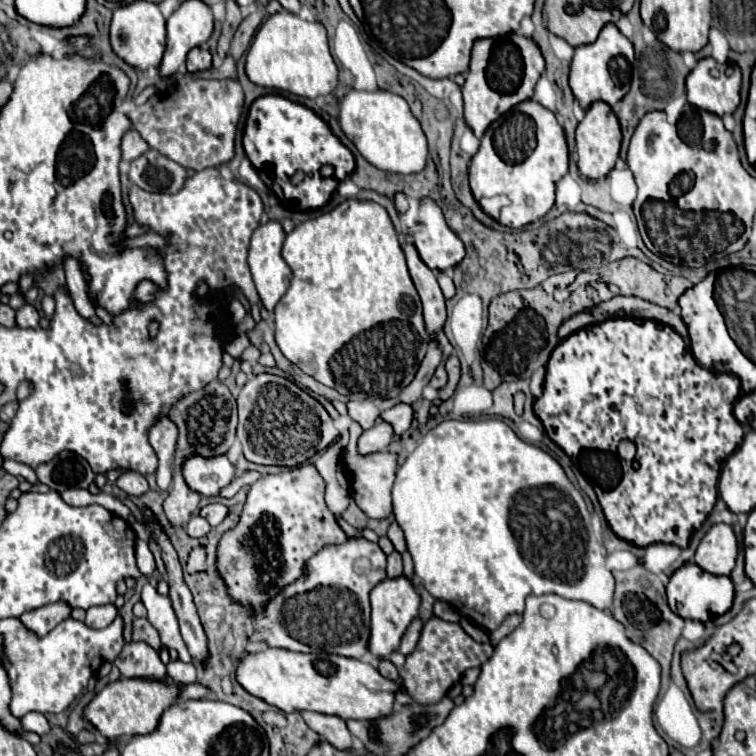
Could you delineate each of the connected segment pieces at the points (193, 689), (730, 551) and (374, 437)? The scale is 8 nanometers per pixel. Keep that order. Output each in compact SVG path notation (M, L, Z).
M194 683L194 685L188 685L186 689L180 689L178 693L178 699L182 701L188 701L188 699L202 699L202 697L214 697L206 687L202 687L200 683Z
M726 523L714 525L702 539L694 561L712 575L730 575L738 557L738 541L734 529Z
M386 421L376 423L376 427L364 431L358 439L358 453L370 455L378 451L386 451L386 447L392 443L392 427L388 427Z

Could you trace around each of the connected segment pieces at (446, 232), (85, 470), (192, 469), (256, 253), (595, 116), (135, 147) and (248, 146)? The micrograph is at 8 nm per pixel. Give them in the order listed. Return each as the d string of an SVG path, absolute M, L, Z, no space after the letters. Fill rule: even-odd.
M430 199L420 201L420 223L422 229L416 235L420 259L434 271L456 267L464 259L464 245L446 225L440 207Z
M62 453L54 461L44 463L36 469L38 481L54 491L66 491L72 487L88 489L94 481L94 473L84 459L76 453Z
M226 455L220 459L188 459L184 463L184 479L194 491L214 497L234 479L234 467Z
M268 221L262 223L250 239L250 249L248 249L248 267L256 285L256 291L260 295L262 305L266 307L266 311L274 311L276 303L280 301L280 297L286 293L286 289L290 287L290 279L292 279L292 271L290 267L284 263L280 251L282 251L282 243L284 243L284 231L282 225L278 221Z
M594 103L588 111L584 121L576 129L576 155L578 155L578 169L586 179L600 179L606 177L612 167L616 165L620 153L620 123L614 117L612 109L606 103Z
M130 129L122 137L122 159L124 161L134 161L146 151L148 151L148 143L144 143L144 139L140 139L140 135L136 135L134 129Z
M264 95L252 103L244 127L244 151L266 187L300 211L324 207L340 181L348 179L356 167L350 149L338 141L312 109L280 95ZM324 163L334 167L334 175L328 179L320 175Z

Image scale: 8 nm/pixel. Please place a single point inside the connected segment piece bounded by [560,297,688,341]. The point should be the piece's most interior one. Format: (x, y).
(628, 307)

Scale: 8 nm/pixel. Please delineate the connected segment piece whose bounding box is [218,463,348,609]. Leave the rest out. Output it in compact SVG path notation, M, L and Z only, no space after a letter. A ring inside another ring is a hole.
M304 463L294 469L286 469L276 475L260 477L250 485L244 511L234 529L226 531L220 539L218 547L218 571L226 585L230 587L232 599L240 599L248 609L260 609L280 587L292 583L302 575L304 563L322 547L332 543L344 543L348 537L338 527L332 511L324 503L324 479L316 471L314 465Z

